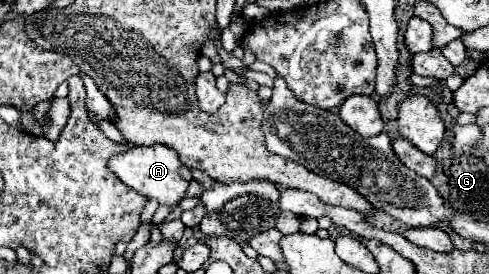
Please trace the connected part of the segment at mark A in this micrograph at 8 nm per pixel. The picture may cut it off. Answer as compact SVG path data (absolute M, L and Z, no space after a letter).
M133 146L131 150L113 156L109 160L109 168L111 172L117 174L117 178L127 184L129 188L133 188L135 192L139 192L145 198L155 198L161 206L177 206L187 192L187 186L191 182L191 170L179 160L177 152L171 152L171 148L167 146L147 146L147 148L139 148Z

